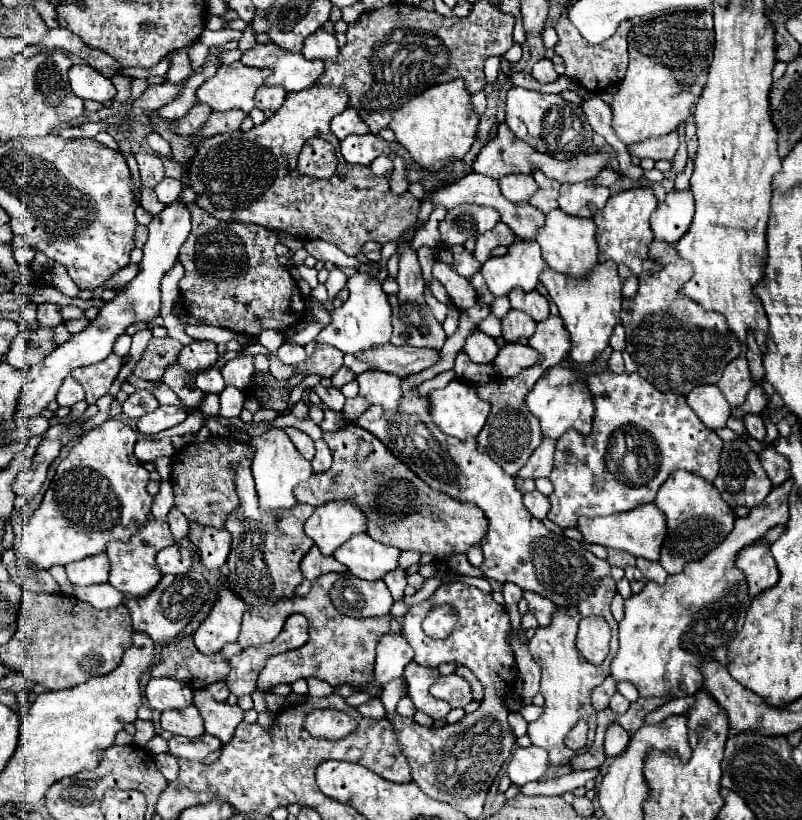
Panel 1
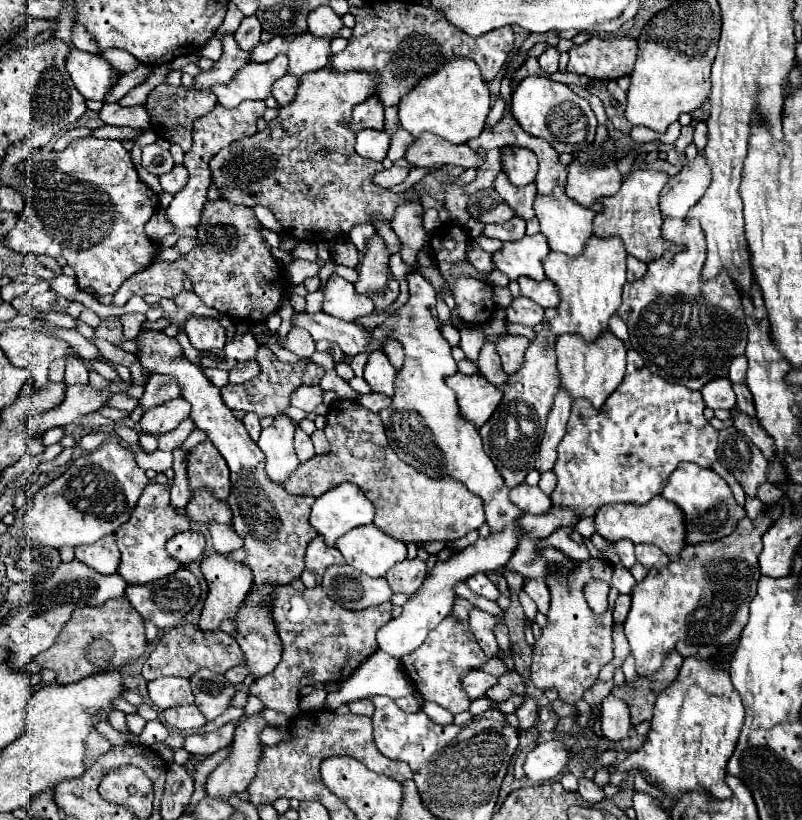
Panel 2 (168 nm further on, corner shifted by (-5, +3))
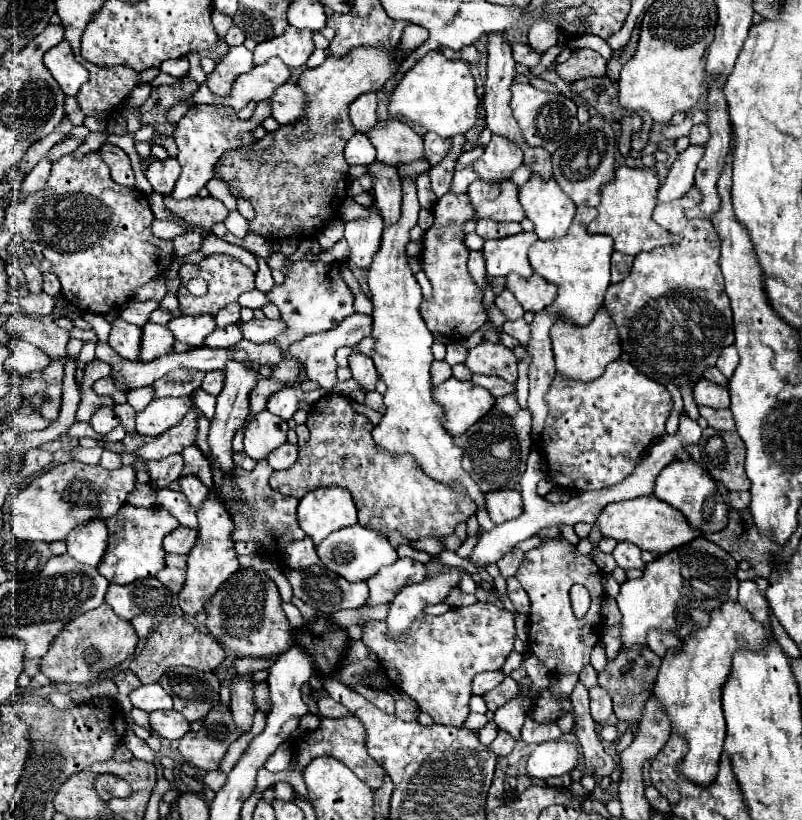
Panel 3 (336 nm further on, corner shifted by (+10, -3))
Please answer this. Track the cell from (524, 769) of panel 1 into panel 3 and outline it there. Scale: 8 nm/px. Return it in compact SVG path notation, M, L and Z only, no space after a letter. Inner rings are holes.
M548 741L536 745L526 761L526 775L550 779L572 771L578 763L578 749L568 741Z

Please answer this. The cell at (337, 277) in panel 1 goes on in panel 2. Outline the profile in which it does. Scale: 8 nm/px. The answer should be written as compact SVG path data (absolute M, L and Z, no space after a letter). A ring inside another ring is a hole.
M331 275L323 285L323 313L339 317L343 321L355 321L357 317L373 313L373 301L355 291L355 285L339 275Z

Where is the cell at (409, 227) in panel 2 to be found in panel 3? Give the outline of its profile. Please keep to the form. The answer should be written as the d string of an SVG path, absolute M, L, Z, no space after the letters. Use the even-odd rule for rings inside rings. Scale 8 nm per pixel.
M374 161L368 165L368 171L376 177L374 181L374 199L376 209L380 217L384 219L384 227L394 225L400 219L400 207L402 207L402 189L400 189L400 177L396 169L388 169L388 165L380 165Z

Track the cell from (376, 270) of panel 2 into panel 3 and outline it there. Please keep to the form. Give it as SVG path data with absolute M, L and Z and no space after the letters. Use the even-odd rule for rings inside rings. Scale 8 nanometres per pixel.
M370 207L370 217L364 221L348 221L344 237L350 247L348 261L360 269L368 269L376 251L380 249L384 225L376 217L376 207Z

